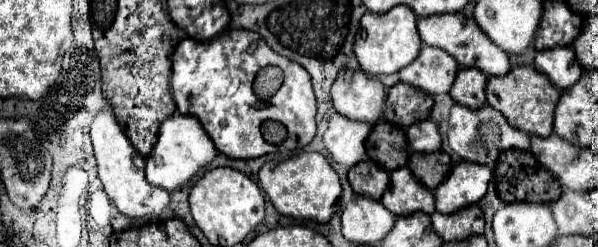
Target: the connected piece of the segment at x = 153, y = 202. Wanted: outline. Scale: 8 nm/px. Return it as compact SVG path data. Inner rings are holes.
M105 107L95 115L91 123L91 141L95 147L99 179L105 187L105 193L123 215L127 215L129 219L149 219L161 215L163 209L169 207L169 193L161 187L153 187L145 179L145 157L131 145L123 127L117 123L111 107Z

